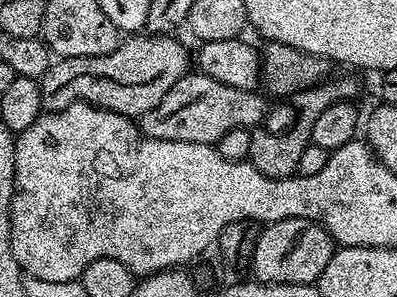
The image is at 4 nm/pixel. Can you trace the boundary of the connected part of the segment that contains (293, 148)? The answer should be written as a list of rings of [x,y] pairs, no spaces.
[[[331,77],[324,83],[318,83],[312,89],[304,89],[300,93],[289,96],[288,103],[294,110],[294,120],[290,123],[287,131],[262,131],[263,129],[254,129],[250,131],[252,145],[250,146],[250,158],[248,162],[260,173],[268,177],[277,179],[289,179],[295,174],[300,165],[300,156],[303,155],[304,149],[311,145],[312,125],[316,125],[320,113],[328,109],[328,105],[339,101],[357,100],[358,83],[354,79],[337,79]]]

